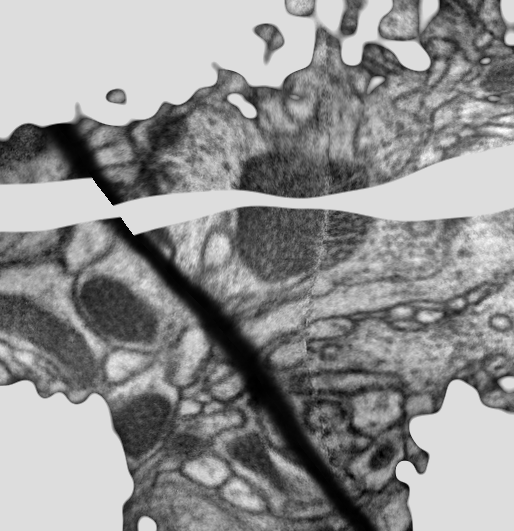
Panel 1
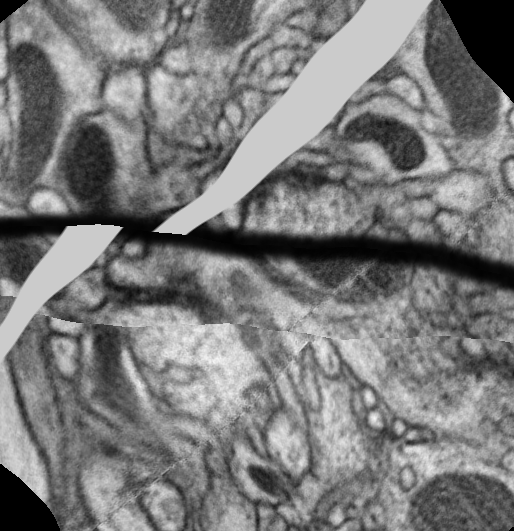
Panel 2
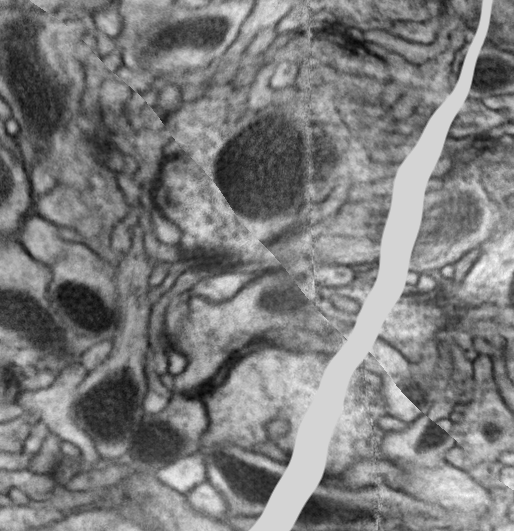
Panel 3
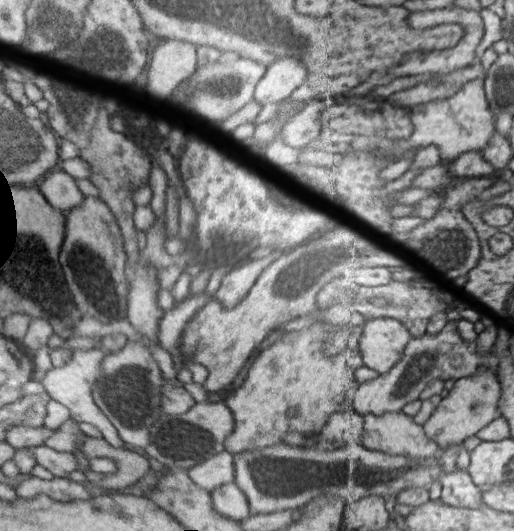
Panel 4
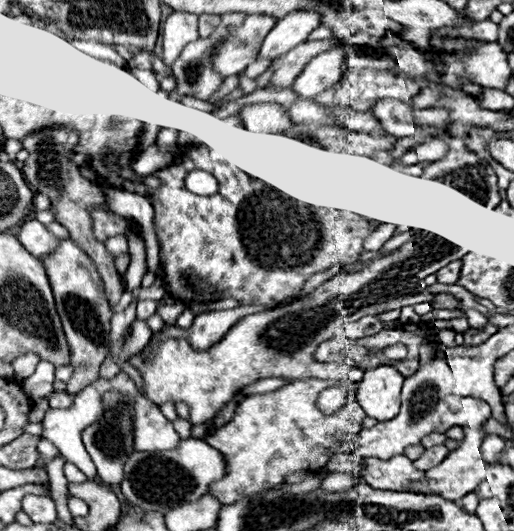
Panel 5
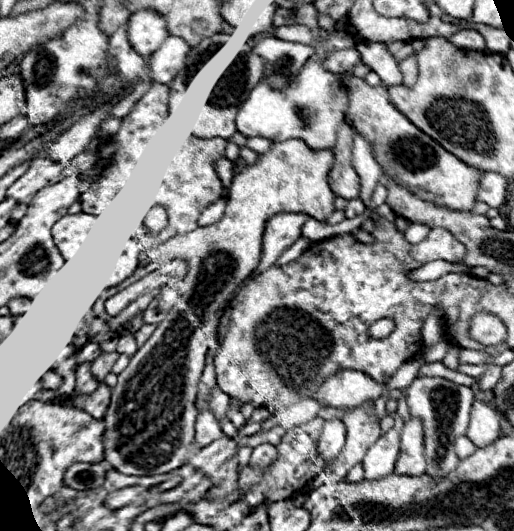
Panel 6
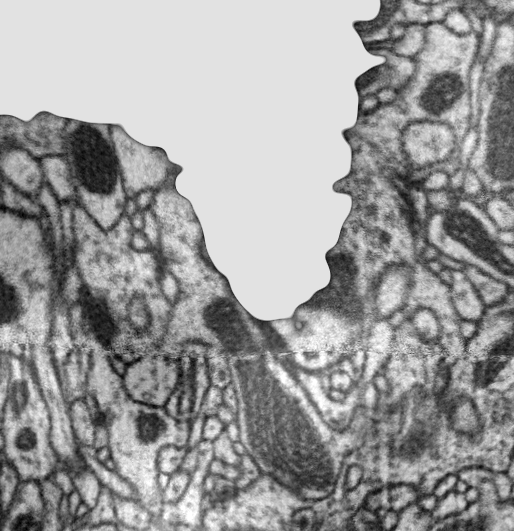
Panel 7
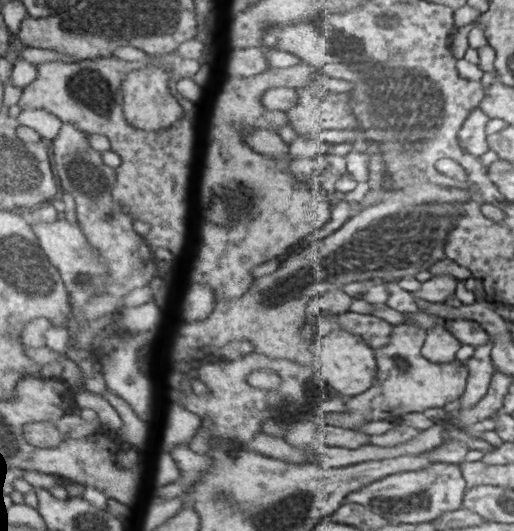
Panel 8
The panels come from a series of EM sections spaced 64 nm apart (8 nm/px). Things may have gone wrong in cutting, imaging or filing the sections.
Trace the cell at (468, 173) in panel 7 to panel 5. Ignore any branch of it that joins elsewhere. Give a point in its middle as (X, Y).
(145, 62)

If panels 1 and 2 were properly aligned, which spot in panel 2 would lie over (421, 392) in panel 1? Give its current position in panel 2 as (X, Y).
(320, 483)

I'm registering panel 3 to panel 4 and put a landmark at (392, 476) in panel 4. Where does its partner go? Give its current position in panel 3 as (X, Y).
(431, 515)

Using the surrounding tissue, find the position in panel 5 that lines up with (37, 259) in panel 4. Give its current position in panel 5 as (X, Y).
(37, 311)

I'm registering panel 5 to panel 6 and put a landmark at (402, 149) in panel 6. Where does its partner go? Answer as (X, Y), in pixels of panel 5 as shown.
(82, 322)

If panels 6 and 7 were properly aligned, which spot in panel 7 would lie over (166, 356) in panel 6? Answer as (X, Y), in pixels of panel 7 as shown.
(259, 399)

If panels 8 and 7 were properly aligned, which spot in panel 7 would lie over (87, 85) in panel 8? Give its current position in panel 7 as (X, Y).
(447, 89)

